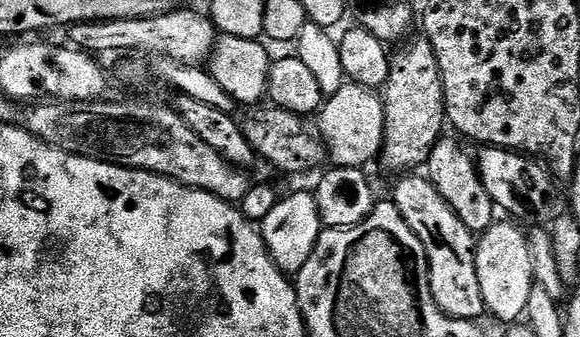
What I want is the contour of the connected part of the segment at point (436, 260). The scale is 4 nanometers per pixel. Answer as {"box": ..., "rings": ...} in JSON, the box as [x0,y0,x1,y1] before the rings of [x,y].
{"box":[392,174,486,321],"rings":[[[405,174],[400,177],[401,180],[393,188],[392,203],[397,205],[399,214],[411,226],[415,238],[423,242],[423,250],[427,254],[427,266],[429,267],[429,281],[431,282],[431,298],[435,298],[435,306],[443,310],[456,320],[480,321],[486,315],[485,303],[483,302],[483,290],[479,290],[479,274],[475,270],[475,254],[477,253],[478,237],[467,226],[463,226],[459,214],[443,202],[443,194],[435,190],[435,186],[429,179],[421,174]]]}

